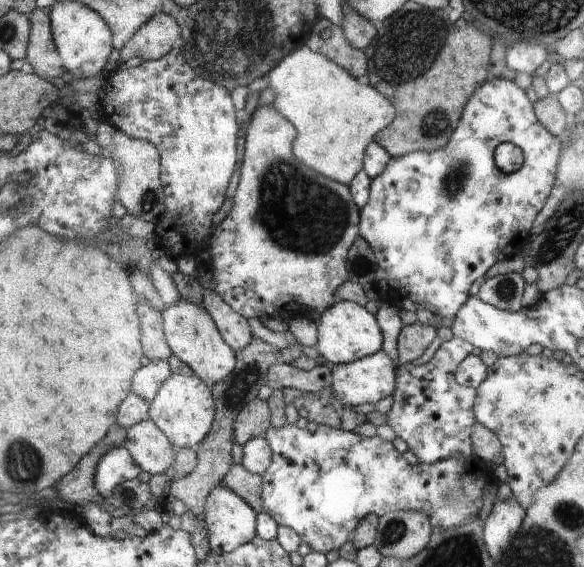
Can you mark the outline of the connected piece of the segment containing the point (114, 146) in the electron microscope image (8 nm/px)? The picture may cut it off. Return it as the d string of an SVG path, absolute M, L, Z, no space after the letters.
M102 123L95 139L103 148L106 158L122 160L124 174L119 190L119 200L131 215L135 215L146 222L162 222L165 214L165 191L162 182L161 150L153 142L137 139L120 130L113 123Z

